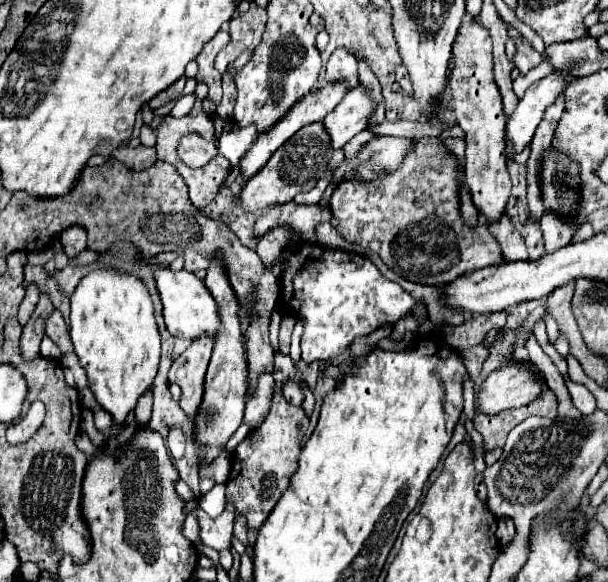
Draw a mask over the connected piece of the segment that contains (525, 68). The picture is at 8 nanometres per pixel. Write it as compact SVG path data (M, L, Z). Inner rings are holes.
M521 40L521 42L517 42L517 56L513 62L521 74L527 74L531 68L535 68L543 62L543 56L537 54L525 40Z

